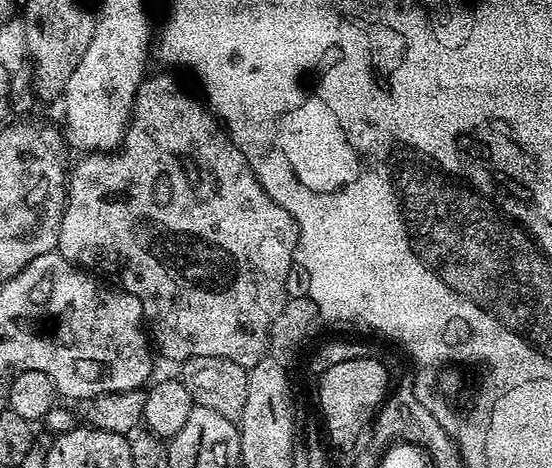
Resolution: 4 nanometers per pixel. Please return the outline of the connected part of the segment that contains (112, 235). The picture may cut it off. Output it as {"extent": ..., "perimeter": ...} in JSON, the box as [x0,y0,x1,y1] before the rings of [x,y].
{"extent":[56,75,298,370],"perimeter":[[[147,75],[147,76],[146,76],[146,77],[145,77],[145,79],[143,79],[143,81],[142,81],[142,85],[141,85],[141,86],[139,86],[139,87],[138,87],[138,93],[136,93],[136,94],[135,94],[135,96],[134,96],[134,108],[133,108],[133,109],[131,109],[131,111],[130,111],[130,122],[129,122],[129,124],[127,124],[127,126],[126,126],[126,135],[125,135],[125,137],[124,137],[124,139],[123,139],[123,141],[122,141],[122,143],[121,143],[121,145],[120,145],[120,150],[118,150],[118,151],[115,151],[115,152],[114,152],[114,153],[113,153],[113,154],[86,154],[86,155],[83,155],[83,156],[82,156],[82,157],[81,157],[81,159],[82,159],[82,161],[80,161],[80,162],[79,162],[79,164],[78,164],[78,165],[76,165],[76,166],[75,166],[75,168],[74,168],[74,172],[73,172],[73,168],[72,168],[72,171],[71,171],[71,172],[70,172],[70,173],[69,173],[69,176],[68,176],[68,187],[67,187],[67,189],[66,189],[66,208],[65,208],[65,210],[64,210],[64,211],[62,211],[62,221],[61,221],[61,222],[60,222],[60,230],[59,230],[59,231],[58,231],[58,246],[57,246],[57,249],[56,249],[56,250],[57,250],[57,252],[58,252],[58,253],[59,253],[59,254],[60,254],[60,255],[62,255],[62,257],[64,257],[64,258],[65,258],[65,259],[66,259],[66,260],[67,260],[67,261],[68,261],[68,262],[72,262],[72,263],[73,263],[73,264],[77,264],[77,265],[79,265],[79,266],[81,266],[81,267],[82,267],[82,268],[83,268],[83,269],[86,269],[86,270],[95,270],[95,269],[94,269],[94,268],[99,268],[99,270],[100,270],[100,271],[102,271],[102,272],[107,272],[107,274],[108,274],[108,275],[110,275],[110,276],[115,276],[115,278],[116,278],[116,279],[118,279],[118,280],[119,280],[119,282],[120,282],[120,283],[122,283],[122,284],[119,284],[119,285],[120,285],[120,288],[121,288],[121,291],[124,291],[124,292],[127,292],[127,293],[128,293],[128,294],[132,294],[132,295],[133,295],[133,296],[135,296],[135,298],[136,298],[136,299],[137,299],[137,300],[138,300],[138,301],[139,301],[139,302],[140,302],[140,306],[141,306],[141,307],[142,307],[142,315],[143,315],[143,317],[144,317],[144,320],[145,320],[145,323],[146,323],[146,324],[147,324],[147,325],[148,325],[148,328],[149,328],[149,331],[150,331],[150,332],[151,332],[151,333],[152,333],[152,340],[153,340],[153,343],[154,343],[154,344],[155,344],[155,345],[156,345],[156,348],[157,348],[157,344],[156,344],[156,343],[158,343],[158,348],[159,348],[159,350],[160,350],[160,351],[162,351],[162,352],[163,352],[163,354],[164,354],[164,355],[166,355],[166,356],[167,356],[167,358],[168,358],[168,359],[170,359],[170,360],[175,360],[175,362],[181,362],[181,361],[183,361],[183,360],[187,360],[187,359],[188,359],[188,358],[196,358],[196,357],[197,357],[197,356],[211,356],[211,357],[212,357],[212,358],[228,358],[228,359],[229,359],[229,360],[231,360],[231,361],[232,361],[232,362],[236,362],[236,363],[237,363],[237,364],[238,364],[238,365],[239,365],[239,366],[241,366],[241,367],[242,367],[242,368],[244,368],[244,369],[247,369],[247,370],[249,370],[249,369],[251,369],[251,368],[253,368],[253,367],[254,367],[254,364],[255,364],[255,363],[256,363],[256,362],[260,362],[260,361],[261,361],[261,360],[262,360],[262,359],[263,359],[263,358],[264,358],[264,357],[265,357],[265,356],[267,356],[267,354],[268,354],[268,349],[269,349],[269,348],[270,348],[270,347],[271,347],[271,343],[270,343],[270,327],[271,327],[271,326],[272,326],[272,322],[273,322],[273,321],[274,321],[274,315],[275,315],[275,314],[276,314],[276,313],[278,313],[278,310],[279,310],[279,308],[281,308],[281,307],[282,307],[282,305],[283,305],[283,303],[284,303],[284,297],[285,297],[285,296],[286,296],[286,290],[285,290],[285,279],[286,279],[286,278],[287,278],[287,276],[288,276],[288,272],[289,272],[289,268],[290,268],[290,267],[291,267],[291,266],[292,266],[292,265],[293,265],[293,264],[294,264],[294,263],[295,263],[295,262],[296,262],[296,253],[297,253],[297,251],[298,251],[298,224],[297,224],[297,223],[296,223],[296,221],[295,221],[295,220],[294,220],[294,219],[293,219],[293,218],[292,218],[292,214],[291,214],[291,213],[290,213],[290,212],[289,212],[289,211],[288,211],[288,210],[284,210],[284,206],[280,206],[280,205],[279,205],[279,204],[277,204],[277,202],[276,202],[276,201],[275,201],[275,200],[273,200],[273,198],[271,198],[271,197],[270,197],[270,196],[269,196],[269,194],[268,194],[268,193],[266,193],[266,191],[265,191],[265,190],[264,190],[264,186],[260,186],[260,182],[259,182],[259,181],[258,181],[258,179],[257,179],[257,178],[256,178],[256,174],[255,174],[255,173],[254,173],[254,171],[253,171],[253,170],[252,170],[252,166],[248,166],[248,162],[247,162],[247,161],[246,161],[246,159],[245,159],[245,158],[244,158],[244,154],[243,154],[243,153],[242,153],[242,152],[241,152],[241,150],[239,150],[239,148],[238,148],[238,147],[237,147],[237,146],[236,146],[236,145],[234,145],[234,143],[232,143],[232,141],[231,141],[231,140],[230,140],[230,138],[229,138],[229,136],[227,136],[227,134],[226,134],[226,129],[225,129],[225,128],[223,128],[223,127],[222,127],[222,125],[221,125],[221,123],[220,123],[220,121],[219,121],[219,119],[218,119],[218,117],[217,117],[217,116],[215,116],[215,115],[214,115],[214,113],[213,113],[213,112],[211,112],[211,111],[210,111],[210,109],[209,109],[209,107],[207,107],[207,105],[206,105],[206,104],[205,104],[205,103],[203,103],[203,101],[202,101],[202,100],[201,100],[201,99],[199,99],[199,97],[198,97],[198,96],[197,96],[197,95],[195,95],[195,96],[196,96],[196,97],[194,97],[194,96],[189,96],[189,94],[188,94],[188,93],[186,93],[186,92],[185,92],[185,90],[184,90],[184,89],[182,89],[182,88],[181,88],[181,86],[180,86],[180,85],[178,85],[178,84],[177,84],[177,82],[176,82],[176,81],[174,81],[174,80],[173,80],[173,78],[172,78],[172,77],[170,77],[170,76],[150,76],[150,75]]]}

